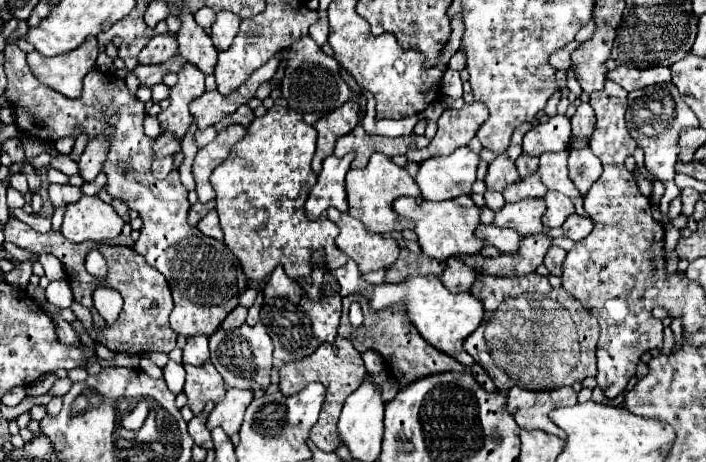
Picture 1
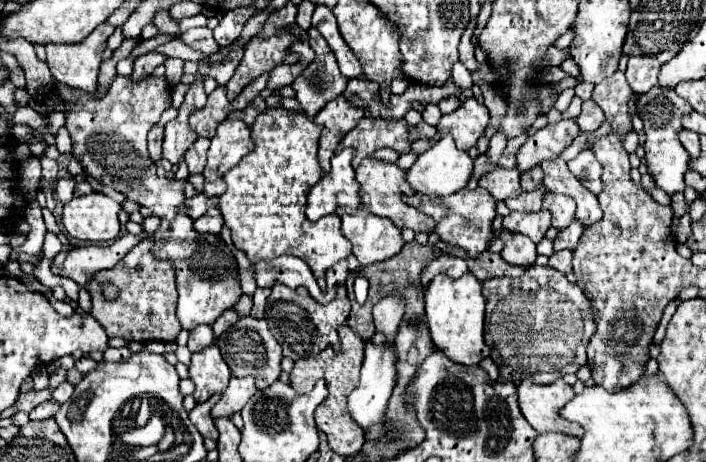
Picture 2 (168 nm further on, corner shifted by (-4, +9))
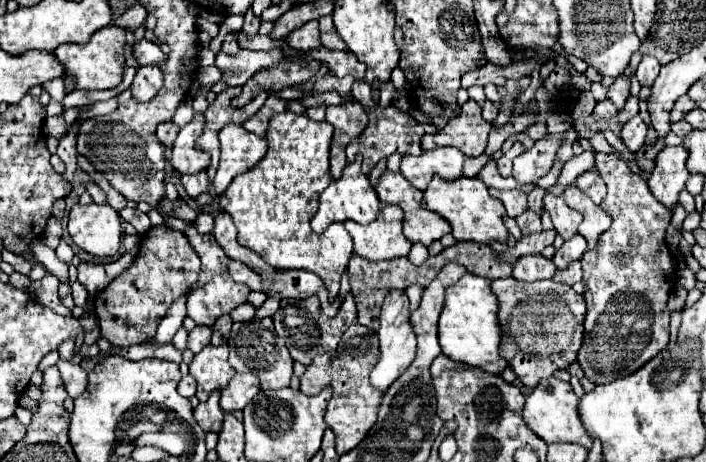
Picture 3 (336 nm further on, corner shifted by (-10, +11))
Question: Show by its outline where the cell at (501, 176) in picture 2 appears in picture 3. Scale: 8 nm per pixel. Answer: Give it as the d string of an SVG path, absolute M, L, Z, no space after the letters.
M489 188L489 194L497 200L503 202L505 210L509 216L519 216L519 212L525 212L527 210L527 194L523 190L495 190L495 188Z

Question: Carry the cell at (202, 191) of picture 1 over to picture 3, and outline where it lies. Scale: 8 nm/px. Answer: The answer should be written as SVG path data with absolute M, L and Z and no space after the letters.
M227 124L219 132L221 160L213 180L215 192L223 194L237 174L253 168L267 152L267 140L247 132L239 124Z

